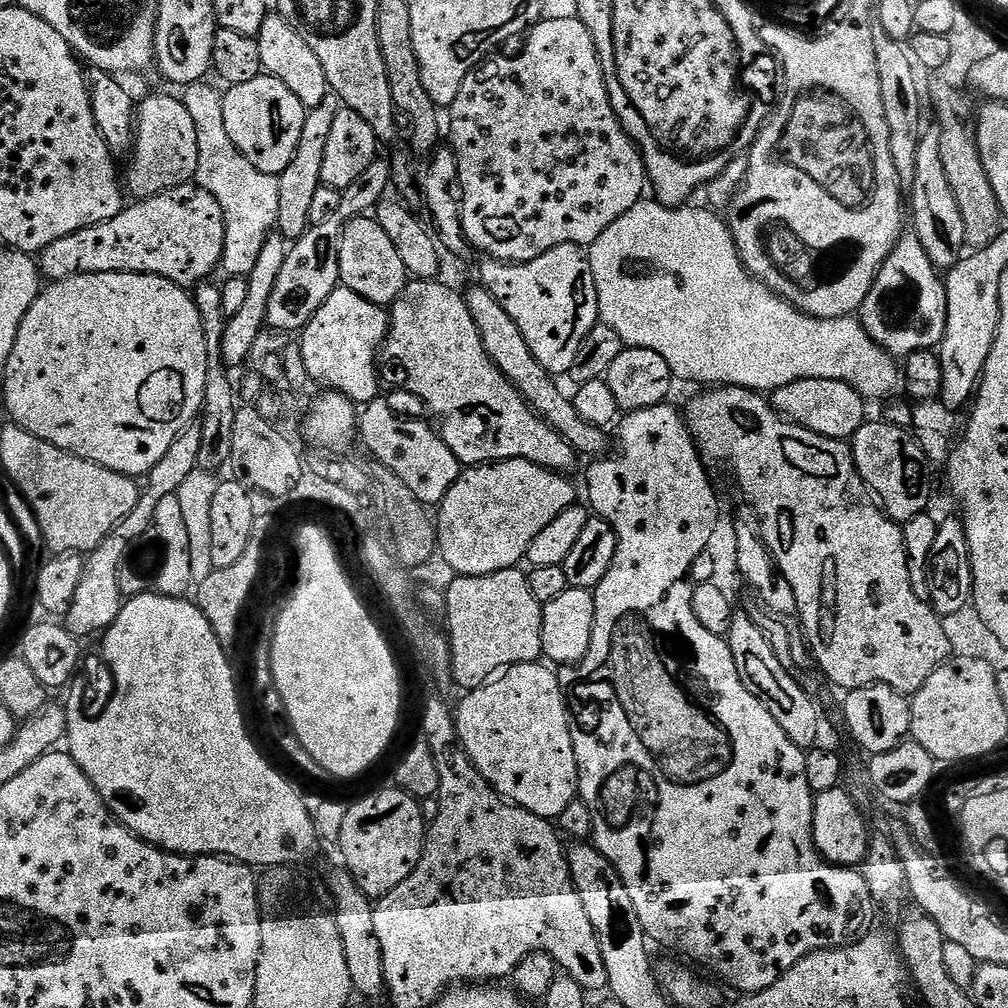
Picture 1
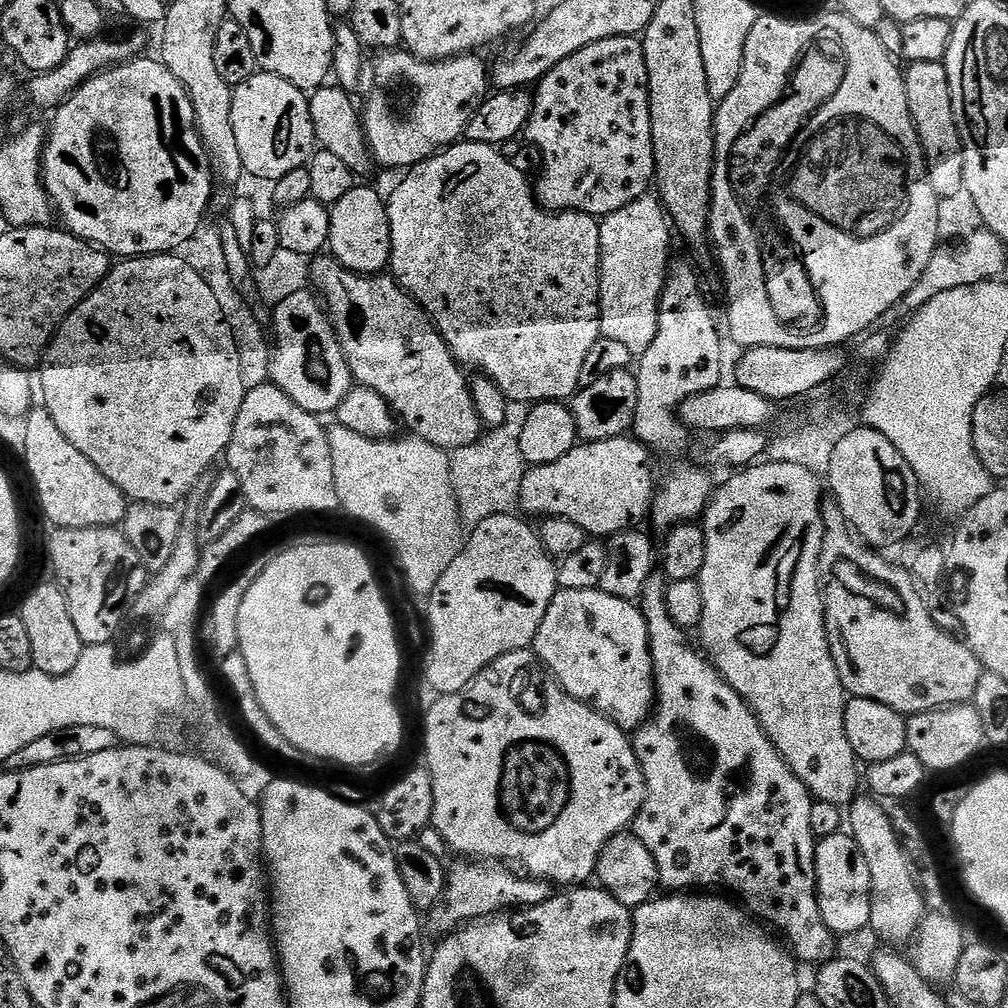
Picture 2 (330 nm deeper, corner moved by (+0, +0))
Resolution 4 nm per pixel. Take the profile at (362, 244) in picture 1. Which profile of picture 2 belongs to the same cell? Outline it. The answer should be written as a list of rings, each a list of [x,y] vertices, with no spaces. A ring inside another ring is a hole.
[[[357,186],[350,190],[350,194],[338,198],[338,202],[330,208],[328,248],[336,261],[352,272],[383,273],[392,259],[390,218],[385,197],[380,197],[372,188]]]

